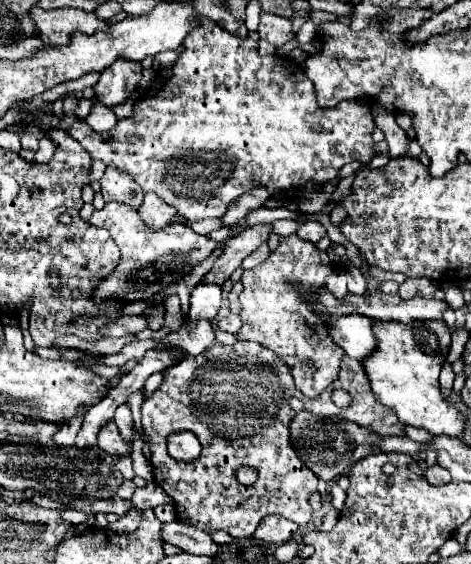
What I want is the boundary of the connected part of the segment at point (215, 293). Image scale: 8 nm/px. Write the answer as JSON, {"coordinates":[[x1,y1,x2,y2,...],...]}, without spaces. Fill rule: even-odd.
{"coordinates":[[196,284,190,294,188,318,212,320,220,310,220,286,216,284]]}

